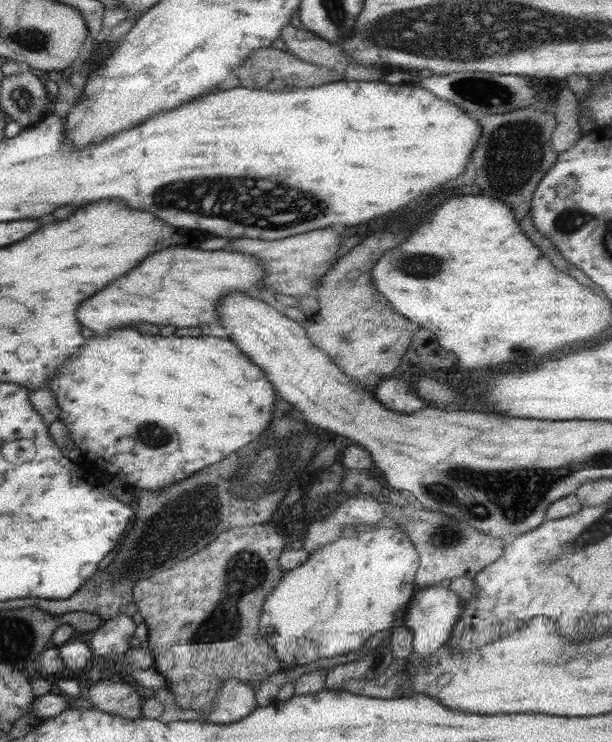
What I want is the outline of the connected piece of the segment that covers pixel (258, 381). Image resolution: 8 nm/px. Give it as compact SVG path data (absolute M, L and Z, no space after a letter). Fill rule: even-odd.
M117 330L109 334L109 338L91 338L81 348L79 356L74 356L71 362L62 364L61 372L57 372L55 378L50 378L48 388L55 395L55 400L60 409L57 419L66 424L75 446L80 450L81 457L95 462L99 468L103 468L108 477L117 477L123 486L133 486L144 490L159 490L179 480L191 476L194 472L211 466L225 456L237 452L239 448L255 442L265 428L269 426L275 410L276 398L278 398L273 385L268 381L265 373L253 364L229 339L212 337L211 335L198 336L197 338L161 338L161 336L141 336L134 330ZM121 436L129 436L135 440L135 448L129 454L121 454L115 450L115 440Z

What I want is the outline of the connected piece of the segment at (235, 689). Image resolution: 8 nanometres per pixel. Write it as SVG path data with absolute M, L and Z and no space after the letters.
M236 679L222 682L214 706L201 712L202 717L205 722L213 724L229 724L245 718L258 707L253 691L250 684L237 682Z

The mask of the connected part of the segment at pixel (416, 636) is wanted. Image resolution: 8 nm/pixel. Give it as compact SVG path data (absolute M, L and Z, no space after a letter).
M438 584L425 587L412 594L401 620L403 622L401 626L407 627L411 631L412 652L416 656L420 656L420 658L431 656L444 645L444 642L449 638L453 624L457 622L462 607L461 602L454 592Z

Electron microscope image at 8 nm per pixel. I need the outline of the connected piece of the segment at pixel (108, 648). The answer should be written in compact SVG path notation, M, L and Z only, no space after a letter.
M118 614L103 622L102 626L93 632L92 639L87 644L92 654L113 660L113 656L122 656L130 648L130 638L136 625L131 617Z

